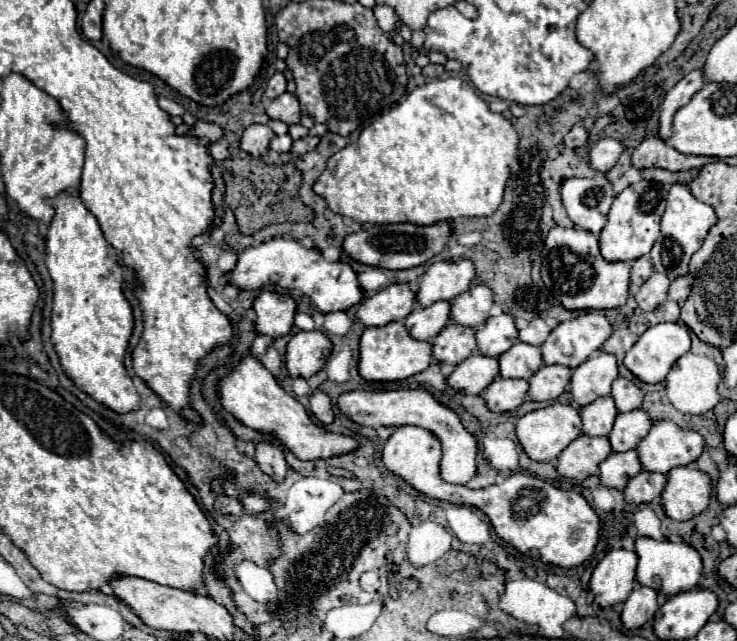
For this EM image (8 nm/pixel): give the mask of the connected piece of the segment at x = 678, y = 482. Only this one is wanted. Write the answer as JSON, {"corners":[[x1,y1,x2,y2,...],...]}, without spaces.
{"corners":[[693,465,675,467,667,473,667,485,661,493,661,507,663,507,663,511,669,519,687,521,687,519,699,515,701,511,705,511,707,505,709,505,709,499,711,499,711,479,709,479,707,473,699,471]]}

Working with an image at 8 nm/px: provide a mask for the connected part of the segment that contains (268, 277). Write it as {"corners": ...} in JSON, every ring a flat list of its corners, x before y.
{"corners":[[275,237,271,241,265,241,257,247,247,247,239,253,237,265,229,273,229,283,243,291,261,289,263,285,277,285,287,291,301,291,309,297,309,301,315,305,321,313,331,311,345,311,363,299,363,291,359,287,355,271,341,261,329,263,325,261,317,249,307,249,299,245,295,239,289,237]]}

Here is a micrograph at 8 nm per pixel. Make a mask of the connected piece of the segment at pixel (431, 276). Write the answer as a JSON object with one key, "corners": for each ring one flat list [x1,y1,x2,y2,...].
{"corners":[[469,259,431,263,419,277,419,289,415,293,417,303,421,307,429,307,437,301,451,301,469,289,473,277,475,269]]}

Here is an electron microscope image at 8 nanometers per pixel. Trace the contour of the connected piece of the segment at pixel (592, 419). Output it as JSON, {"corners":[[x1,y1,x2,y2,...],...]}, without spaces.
{"corners":[[609,395,599,397,591,405,581,409,581,421,583,421,581,431,583,435,589,437,605,437,609,435,615,417,617,417,617,409,613,399]]}

